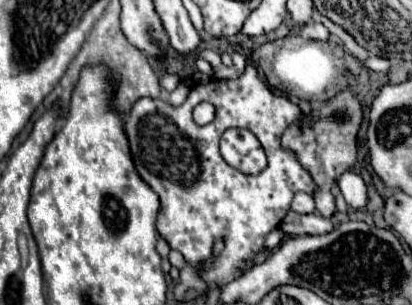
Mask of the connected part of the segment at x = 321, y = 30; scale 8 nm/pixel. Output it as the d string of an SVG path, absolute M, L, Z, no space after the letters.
M308 22L308 24L300 26L300 36L302 36L302 38L320 40L320 42L330 40L330 32L328 32L322 24L316 24L316 22Z

